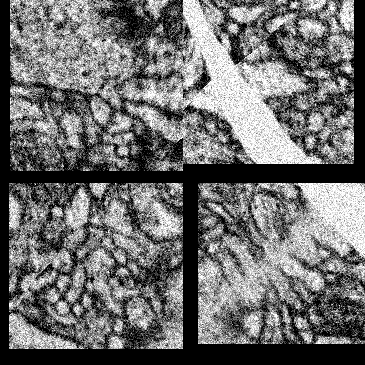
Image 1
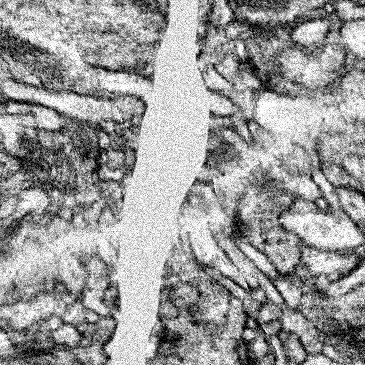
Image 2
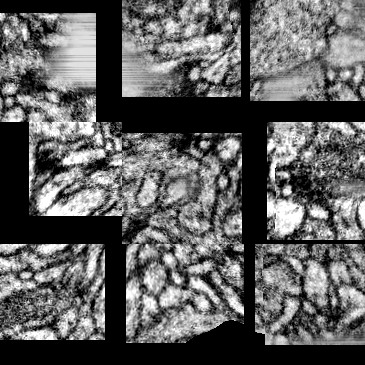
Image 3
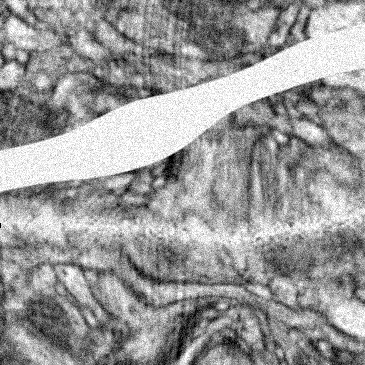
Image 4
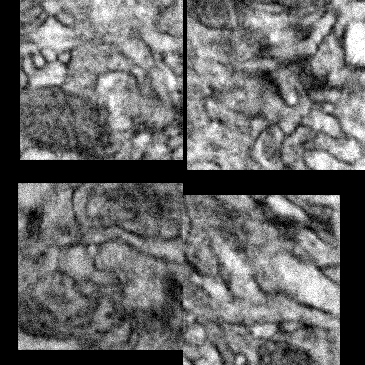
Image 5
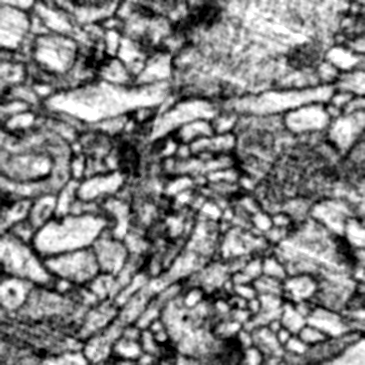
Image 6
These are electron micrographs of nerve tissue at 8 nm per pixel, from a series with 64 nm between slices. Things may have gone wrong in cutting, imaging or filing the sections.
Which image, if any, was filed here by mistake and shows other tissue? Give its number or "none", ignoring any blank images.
none

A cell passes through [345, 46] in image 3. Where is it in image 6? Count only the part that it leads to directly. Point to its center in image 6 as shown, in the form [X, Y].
[357, 82]

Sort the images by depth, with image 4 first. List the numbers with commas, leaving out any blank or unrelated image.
4, 5, 3, 1, 6, 2

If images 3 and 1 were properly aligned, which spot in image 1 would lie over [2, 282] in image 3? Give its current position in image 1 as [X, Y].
[360, 288]

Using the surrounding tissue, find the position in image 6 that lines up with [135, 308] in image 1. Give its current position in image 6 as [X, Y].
[227, 326]

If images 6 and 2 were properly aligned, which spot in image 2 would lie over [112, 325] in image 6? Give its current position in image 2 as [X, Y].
[275, 291]

